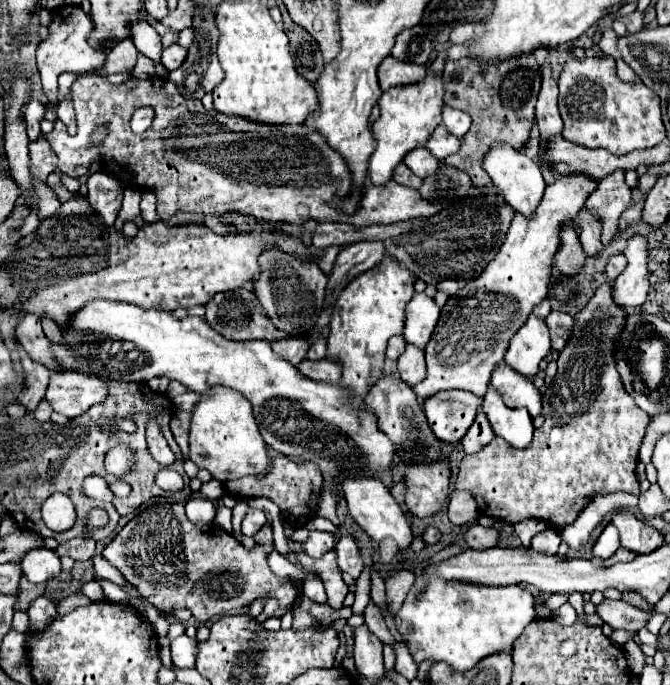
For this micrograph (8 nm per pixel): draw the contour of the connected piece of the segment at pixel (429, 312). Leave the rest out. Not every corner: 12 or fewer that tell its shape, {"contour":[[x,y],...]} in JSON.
{"contour":[[424,293],[406,305],[406,343],[424,349],[440,307]]}

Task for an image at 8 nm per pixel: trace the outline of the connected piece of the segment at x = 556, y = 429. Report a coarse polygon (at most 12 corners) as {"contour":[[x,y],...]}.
{"contour":[[612,285],[576,315],[524,449],[496,437],[456,489],[566,527],[640,493],[650,415],[624,391]]}

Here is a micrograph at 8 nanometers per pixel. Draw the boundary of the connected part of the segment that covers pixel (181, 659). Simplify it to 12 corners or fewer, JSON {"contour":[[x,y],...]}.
{"contour":[[180,635],[172,639],[172,663],[196,665],[196,639]]}

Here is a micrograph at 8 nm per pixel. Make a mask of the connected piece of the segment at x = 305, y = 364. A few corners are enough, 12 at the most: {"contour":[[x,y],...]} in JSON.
{"contour":[[304,359],[296,367],[304,377],[338,383],[340,365]]}

